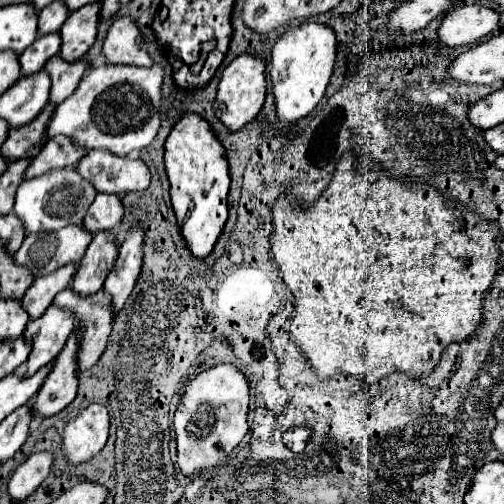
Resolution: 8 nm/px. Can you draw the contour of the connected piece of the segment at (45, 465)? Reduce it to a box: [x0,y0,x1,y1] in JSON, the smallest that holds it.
[7,453,53,501]

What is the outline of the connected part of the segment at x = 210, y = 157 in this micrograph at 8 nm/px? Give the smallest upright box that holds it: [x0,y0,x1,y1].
[165,115,229,259]

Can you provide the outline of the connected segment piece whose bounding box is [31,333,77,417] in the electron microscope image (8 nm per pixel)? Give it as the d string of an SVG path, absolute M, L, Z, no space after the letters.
M71 333L61 353L53 359L51 371L31 403L33 417L51 417L67 407L77 395L77 333Z

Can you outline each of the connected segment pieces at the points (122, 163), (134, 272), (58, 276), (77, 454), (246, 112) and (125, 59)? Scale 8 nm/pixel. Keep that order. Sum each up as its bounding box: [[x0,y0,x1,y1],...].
[[75,149,151,195],[103,225,143,313],[21,265,75,319],[61,403,109,465],[213,55,265,133],[103,17,153,67]]

